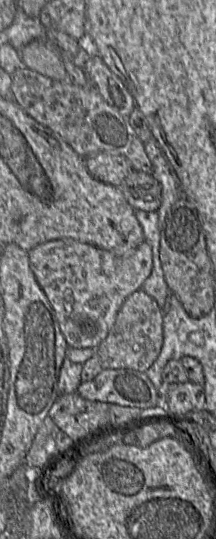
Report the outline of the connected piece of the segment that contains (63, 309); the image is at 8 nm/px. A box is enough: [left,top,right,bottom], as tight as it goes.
[28,238,152,349]

